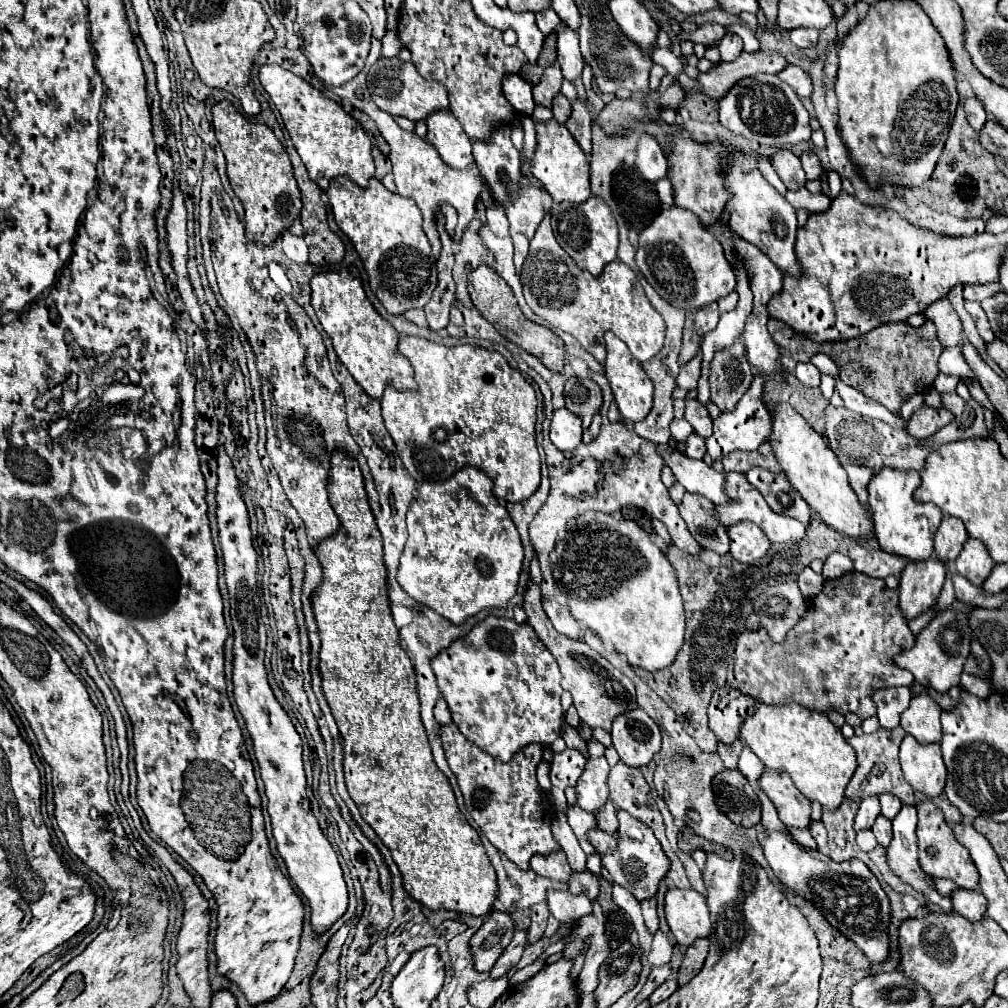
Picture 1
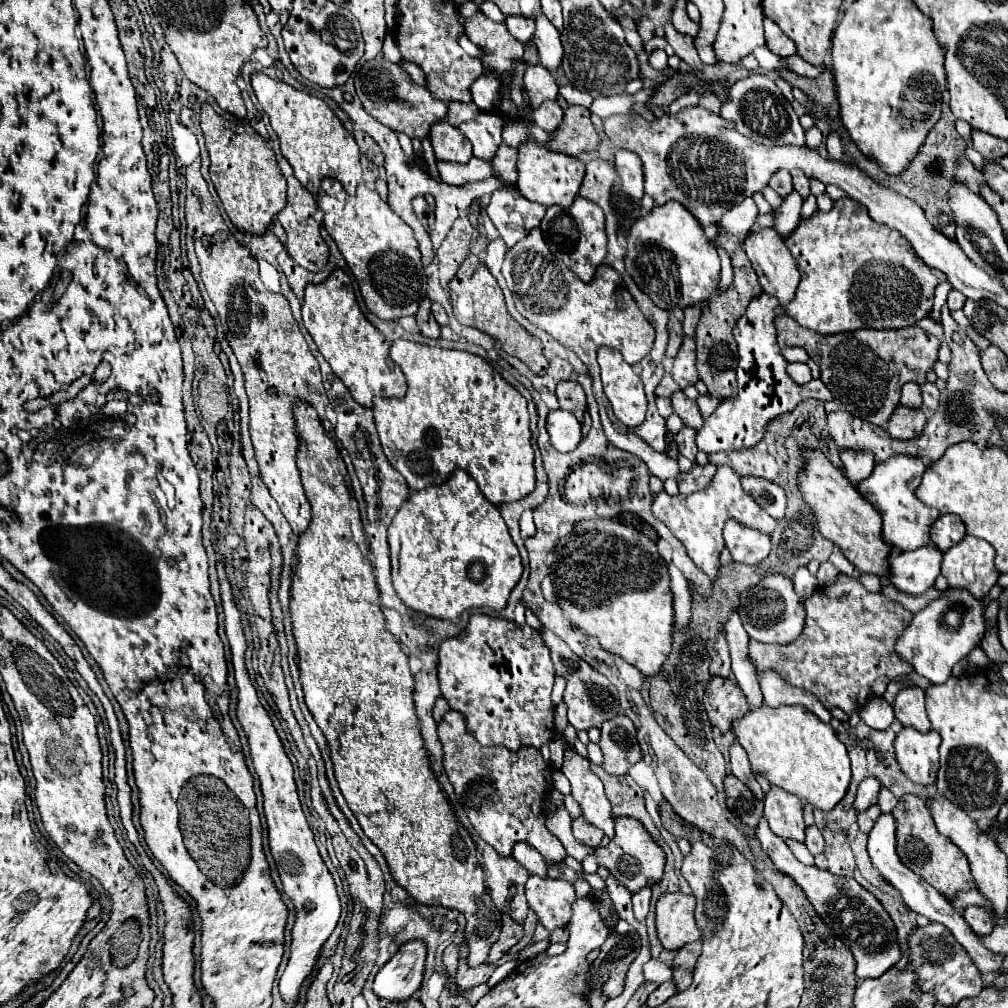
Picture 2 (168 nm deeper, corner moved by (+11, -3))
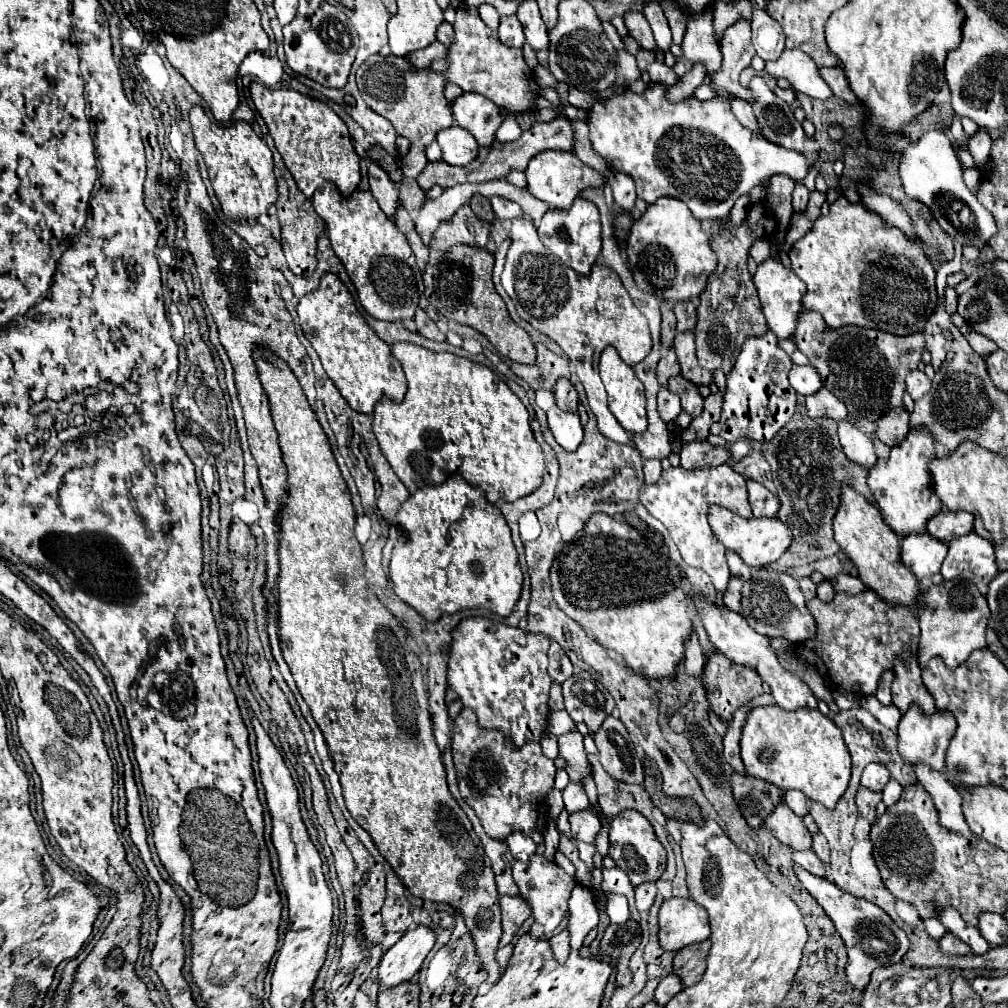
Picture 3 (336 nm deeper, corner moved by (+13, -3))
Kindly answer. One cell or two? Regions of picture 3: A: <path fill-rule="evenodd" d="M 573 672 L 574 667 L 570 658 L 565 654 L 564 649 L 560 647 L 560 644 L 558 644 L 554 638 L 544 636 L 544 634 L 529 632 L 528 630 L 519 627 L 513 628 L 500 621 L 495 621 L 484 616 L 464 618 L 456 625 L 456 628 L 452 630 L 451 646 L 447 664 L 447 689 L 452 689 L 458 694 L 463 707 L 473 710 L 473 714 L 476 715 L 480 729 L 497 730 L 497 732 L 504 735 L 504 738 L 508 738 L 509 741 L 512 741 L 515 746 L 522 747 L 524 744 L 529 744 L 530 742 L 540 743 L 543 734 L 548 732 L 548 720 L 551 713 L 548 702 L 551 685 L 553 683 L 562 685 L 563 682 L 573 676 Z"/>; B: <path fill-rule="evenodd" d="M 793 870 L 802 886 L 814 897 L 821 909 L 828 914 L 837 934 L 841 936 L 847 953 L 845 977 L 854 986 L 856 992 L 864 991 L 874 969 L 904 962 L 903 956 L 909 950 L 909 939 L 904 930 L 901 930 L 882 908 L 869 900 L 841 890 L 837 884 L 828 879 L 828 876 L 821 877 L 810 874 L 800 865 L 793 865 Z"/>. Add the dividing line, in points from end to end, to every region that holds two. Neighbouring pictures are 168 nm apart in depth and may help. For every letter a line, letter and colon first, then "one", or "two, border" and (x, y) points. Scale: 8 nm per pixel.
A: two, border (549, 637), (546, 671), (552, 683)
B: one

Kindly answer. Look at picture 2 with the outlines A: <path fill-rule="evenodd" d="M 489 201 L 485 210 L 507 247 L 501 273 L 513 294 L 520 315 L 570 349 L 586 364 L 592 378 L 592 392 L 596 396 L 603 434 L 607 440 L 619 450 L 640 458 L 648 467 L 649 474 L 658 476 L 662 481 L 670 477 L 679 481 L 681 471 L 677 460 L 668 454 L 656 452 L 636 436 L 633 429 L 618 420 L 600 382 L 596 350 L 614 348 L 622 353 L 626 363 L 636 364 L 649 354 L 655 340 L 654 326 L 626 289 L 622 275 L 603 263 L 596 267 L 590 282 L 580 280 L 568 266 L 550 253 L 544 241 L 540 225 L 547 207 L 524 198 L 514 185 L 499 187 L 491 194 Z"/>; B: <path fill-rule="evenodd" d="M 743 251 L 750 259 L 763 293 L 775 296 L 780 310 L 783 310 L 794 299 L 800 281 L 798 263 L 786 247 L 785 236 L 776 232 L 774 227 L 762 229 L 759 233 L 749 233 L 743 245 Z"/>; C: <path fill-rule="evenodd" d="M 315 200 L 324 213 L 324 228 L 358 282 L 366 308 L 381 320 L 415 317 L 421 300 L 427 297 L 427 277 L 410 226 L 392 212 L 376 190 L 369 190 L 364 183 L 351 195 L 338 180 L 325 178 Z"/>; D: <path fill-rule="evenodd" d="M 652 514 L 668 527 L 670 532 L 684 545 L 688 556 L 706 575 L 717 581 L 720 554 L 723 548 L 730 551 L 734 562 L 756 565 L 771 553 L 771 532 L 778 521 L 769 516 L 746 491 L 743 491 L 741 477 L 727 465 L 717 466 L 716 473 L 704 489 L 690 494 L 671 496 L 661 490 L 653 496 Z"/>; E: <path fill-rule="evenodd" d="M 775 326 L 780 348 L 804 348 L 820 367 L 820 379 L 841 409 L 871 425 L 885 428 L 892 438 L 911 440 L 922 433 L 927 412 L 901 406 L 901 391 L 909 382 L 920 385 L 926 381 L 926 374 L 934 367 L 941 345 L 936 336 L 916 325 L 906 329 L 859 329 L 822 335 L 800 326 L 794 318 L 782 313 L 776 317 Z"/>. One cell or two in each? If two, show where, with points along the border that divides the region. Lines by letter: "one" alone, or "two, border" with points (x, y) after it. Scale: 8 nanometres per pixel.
A: two, border (539, 227), (534, 227), (507, 249)
B: one
C: one
D: two, border (770, 535), (763, 530), (730, 517), (723, 524), (722, 528), (722, 538), (725, 547)
E: two, border (900, 405), (892, 412), (885, 427)

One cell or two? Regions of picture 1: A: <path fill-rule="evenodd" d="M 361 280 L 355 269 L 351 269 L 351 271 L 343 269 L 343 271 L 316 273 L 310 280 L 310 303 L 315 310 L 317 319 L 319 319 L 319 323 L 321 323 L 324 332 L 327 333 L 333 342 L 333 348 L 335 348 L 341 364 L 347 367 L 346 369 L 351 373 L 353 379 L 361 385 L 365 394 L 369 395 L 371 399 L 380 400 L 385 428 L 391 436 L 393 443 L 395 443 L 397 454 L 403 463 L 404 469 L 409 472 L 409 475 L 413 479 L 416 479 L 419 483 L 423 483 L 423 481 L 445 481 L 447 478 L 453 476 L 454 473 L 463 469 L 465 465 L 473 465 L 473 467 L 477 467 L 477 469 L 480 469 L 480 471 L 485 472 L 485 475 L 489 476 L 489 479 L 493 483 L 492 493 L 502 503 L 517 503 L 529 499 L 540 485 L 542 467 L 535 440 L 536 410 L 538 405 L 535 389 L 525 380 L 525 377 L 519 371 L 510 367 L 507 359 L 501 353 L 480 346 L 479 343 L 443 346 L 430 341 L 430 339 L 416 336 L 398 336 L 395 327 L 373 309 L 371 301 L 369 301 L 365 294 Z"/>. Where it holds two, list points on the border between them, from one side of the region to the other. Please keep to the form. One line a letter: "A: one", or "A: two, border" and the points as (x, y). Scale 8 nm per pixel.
A: two, border (400, 337), (397, 347), (413, 369), (416, 386), (404, 391), (389, 385), (380, 400)

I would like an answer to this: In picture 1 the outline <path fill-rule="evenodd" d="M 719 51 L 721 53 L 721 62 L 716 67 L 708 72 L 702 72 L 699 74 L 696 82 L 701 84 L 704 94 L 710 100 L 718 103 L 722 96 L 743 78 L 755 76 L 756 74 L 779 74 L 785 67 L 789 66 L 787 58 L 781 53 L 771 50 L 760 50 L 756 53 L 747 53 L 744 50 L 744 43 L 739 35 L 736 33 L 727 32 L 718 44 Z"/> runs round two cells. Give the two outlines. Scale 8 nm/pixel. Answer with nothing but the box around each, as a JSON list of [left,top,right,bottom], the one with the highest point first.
[[718,32,744,62],[696,50,788,103]]

